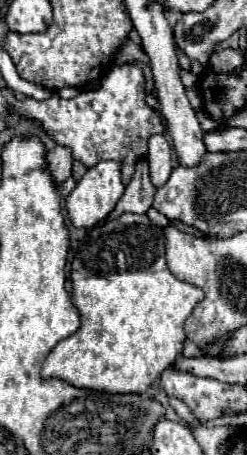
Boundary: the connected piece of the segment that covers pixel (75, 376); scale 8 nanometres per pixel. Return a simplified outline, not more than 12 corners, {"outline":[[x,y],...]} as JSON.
{"outline":[[121,214],[73,264],[81,328],[43,378],[143,394],[203,298],[163,228]]}

